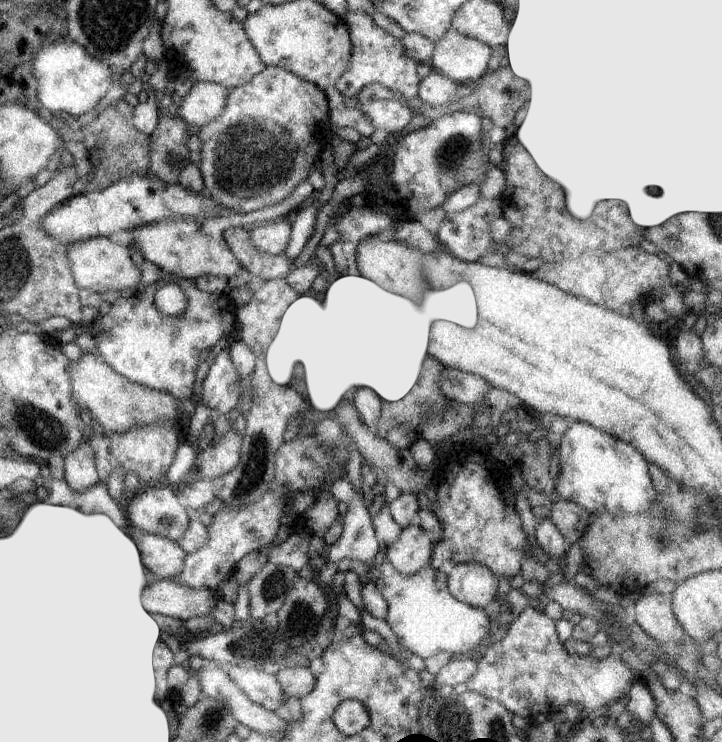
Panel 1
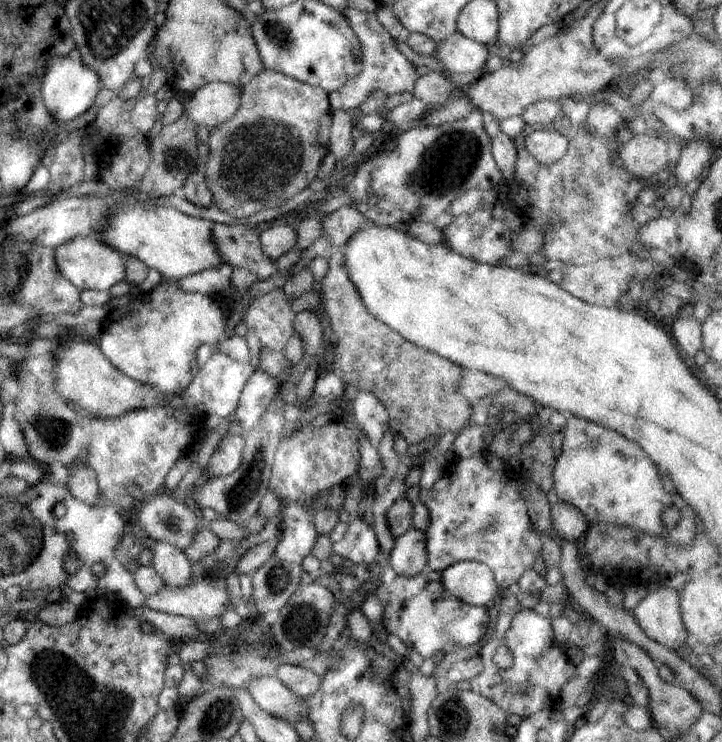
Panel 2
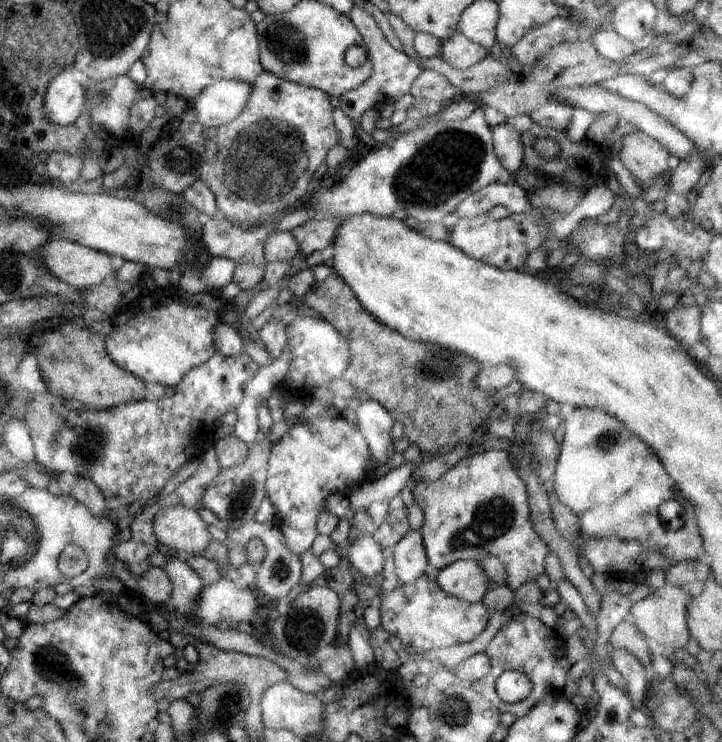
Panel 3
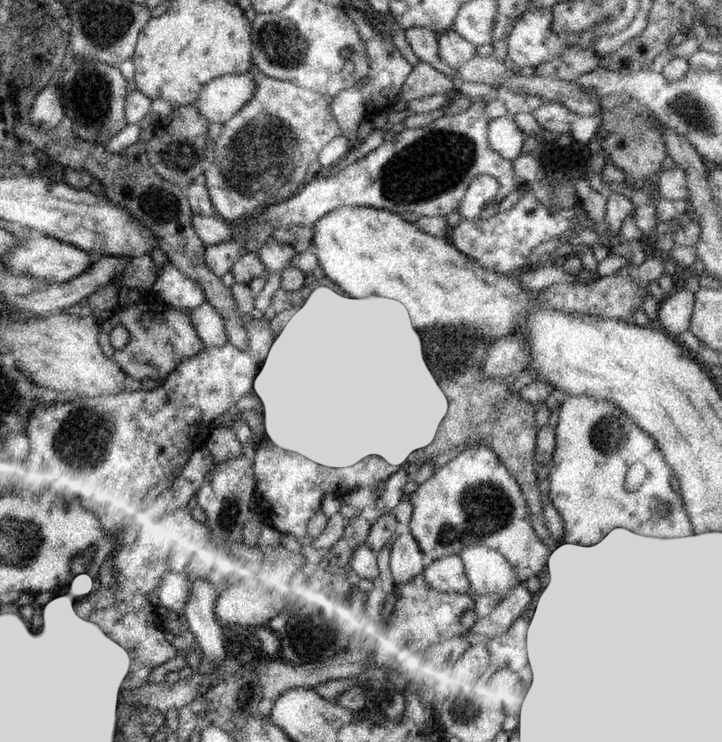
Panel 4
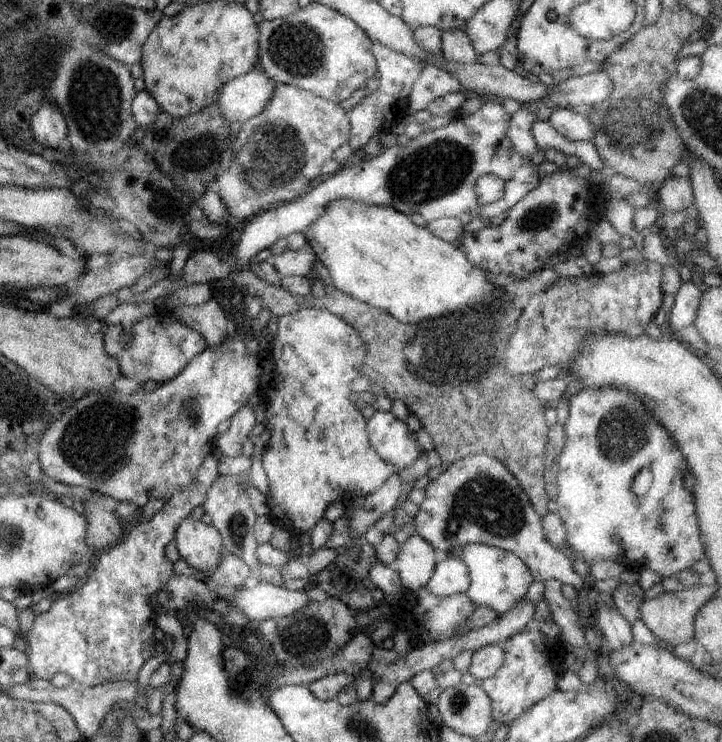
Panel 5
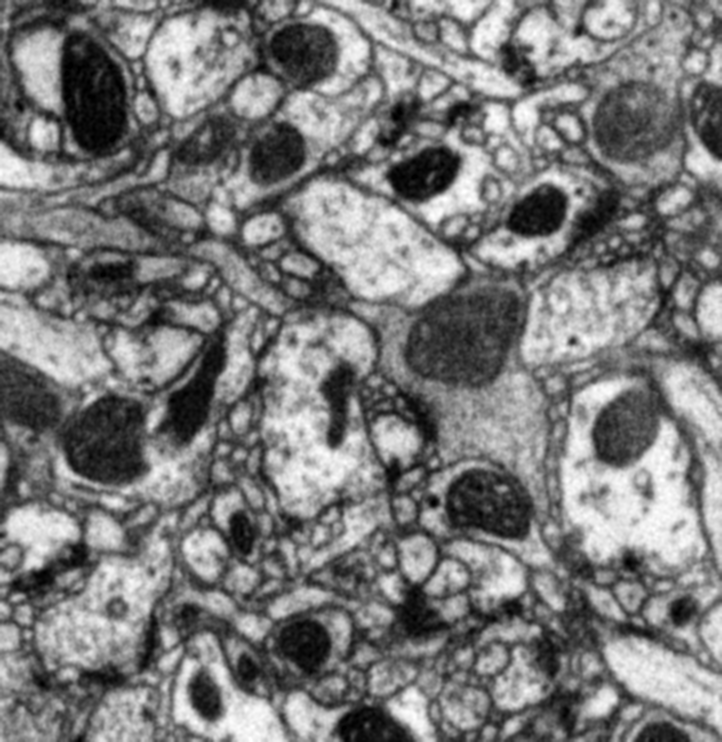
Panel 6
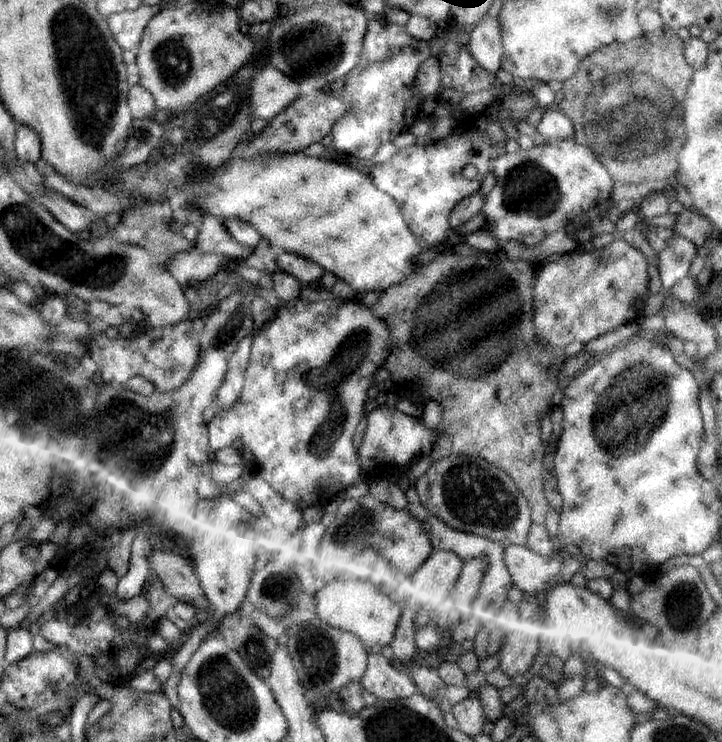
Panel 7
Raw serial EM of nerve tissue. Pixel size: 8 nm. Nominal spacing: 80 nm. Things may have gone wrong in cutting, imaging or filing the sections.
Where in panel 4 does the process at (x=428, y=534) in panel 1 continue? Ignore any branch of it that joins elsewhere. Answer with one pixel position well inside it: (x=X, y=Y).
(x=406, y=561)

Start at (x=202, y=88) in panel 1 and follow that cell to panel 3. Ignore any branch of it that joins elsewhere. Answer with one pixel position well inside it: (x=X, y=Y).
(x=221, y=102)

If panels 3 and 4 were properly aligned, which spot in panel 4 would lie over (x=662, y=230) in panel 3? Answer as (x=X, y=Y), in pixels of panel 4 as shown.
(x=655, y=227)

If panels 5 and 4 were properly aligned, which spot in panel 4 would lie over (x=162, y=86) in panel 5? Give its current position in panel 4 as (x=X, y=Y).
(x=155, y=83)

